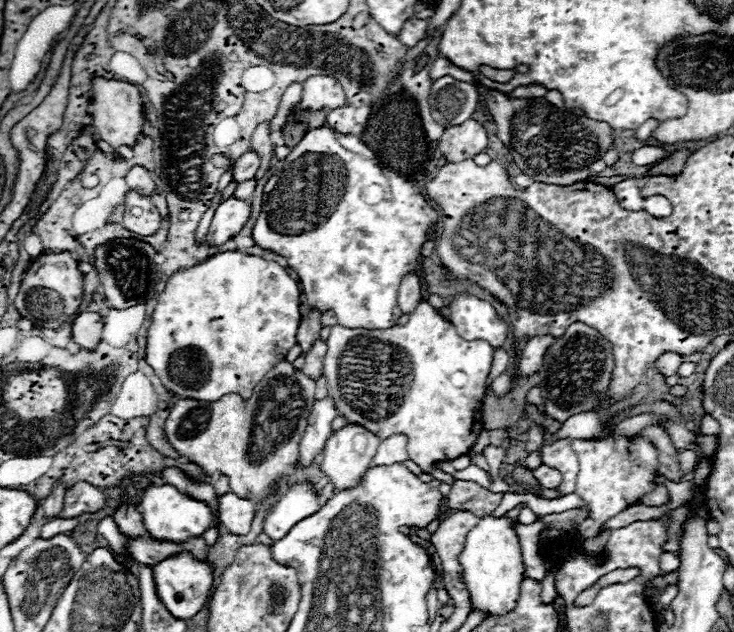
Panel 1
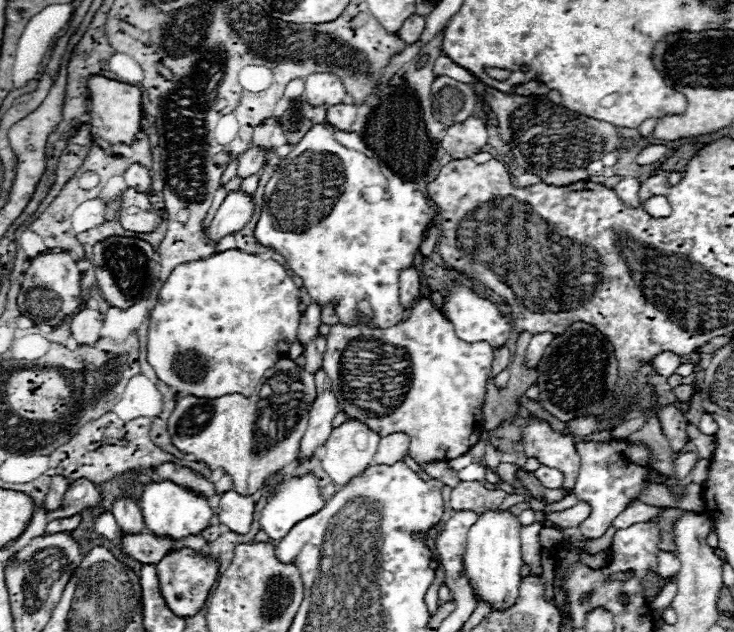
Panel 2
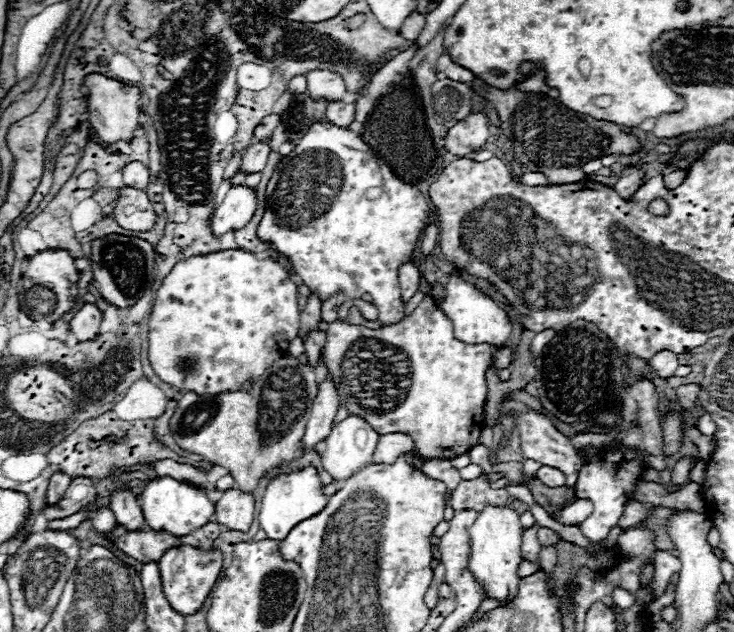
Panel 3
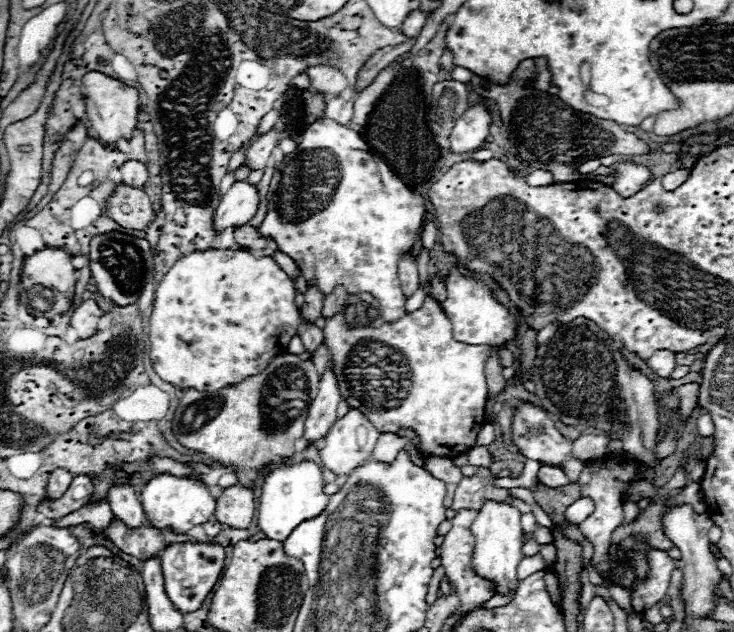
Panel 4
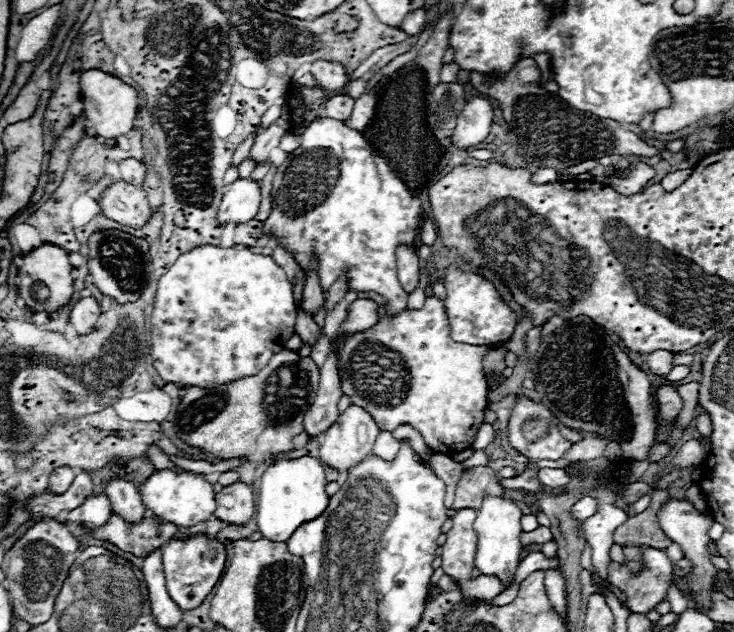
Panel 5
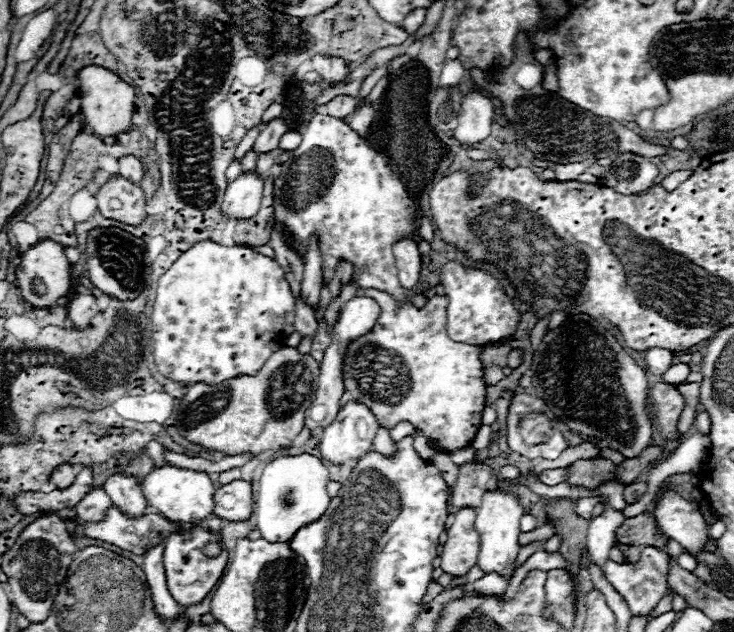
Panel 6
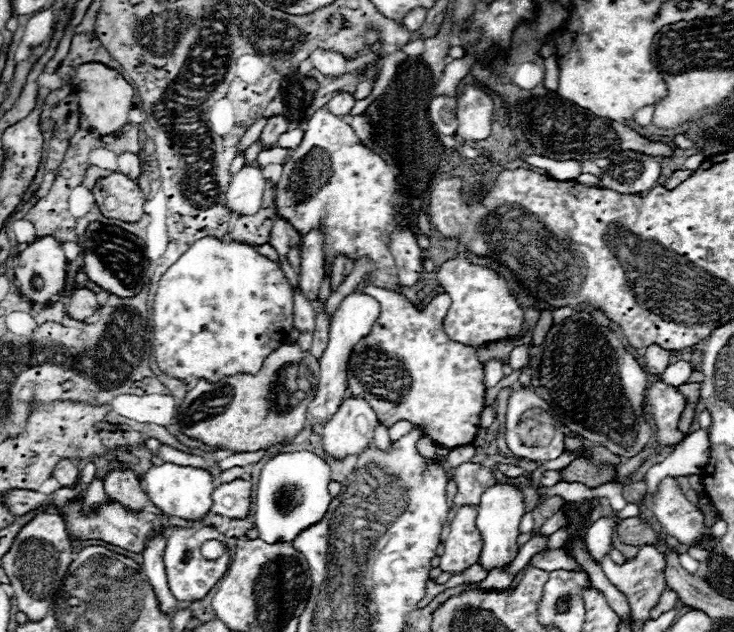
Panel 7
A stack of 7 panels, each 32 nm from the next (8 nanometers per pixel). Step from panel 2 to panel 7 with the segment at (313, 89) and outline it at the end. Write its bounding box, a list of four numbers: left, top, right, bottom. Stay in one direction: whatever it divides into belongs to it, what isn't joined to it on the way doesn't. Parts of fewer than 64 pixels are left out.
[310,48,348,78]

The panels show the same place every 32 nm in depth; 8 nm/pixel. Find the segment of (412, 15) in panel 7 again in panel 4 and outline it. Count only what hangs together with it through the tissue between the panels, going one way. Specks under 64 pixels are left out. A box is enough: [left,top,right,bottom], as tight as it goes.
[400,10,426,38]

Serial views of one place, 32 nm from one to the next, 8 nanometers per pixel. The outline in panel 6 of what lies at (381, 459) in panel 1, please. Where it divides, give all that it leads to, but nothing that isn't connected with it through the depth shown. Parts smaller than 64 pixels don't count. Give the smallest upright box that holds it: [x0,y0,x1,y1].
[374,428,394,452]

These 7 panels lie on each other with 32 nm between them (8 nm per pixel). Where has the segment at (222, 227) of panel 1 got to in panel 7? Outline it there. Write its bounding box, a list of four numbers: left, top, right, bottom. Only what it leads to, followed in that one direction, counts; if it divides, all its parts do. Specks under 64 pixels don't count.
[226,164,266,214]

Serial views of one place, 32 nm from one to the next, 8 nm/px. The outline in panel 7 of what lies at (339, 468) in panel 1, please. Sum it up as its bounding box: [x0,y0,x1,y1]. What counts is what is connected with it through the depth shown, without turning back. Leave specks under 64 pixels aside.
[316,396,376,458]

